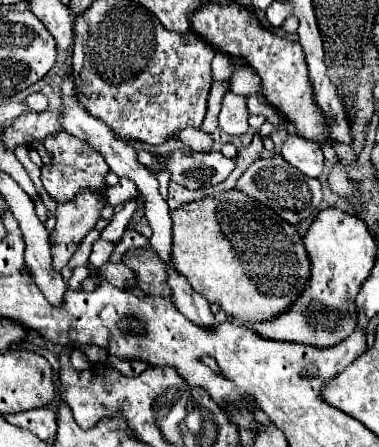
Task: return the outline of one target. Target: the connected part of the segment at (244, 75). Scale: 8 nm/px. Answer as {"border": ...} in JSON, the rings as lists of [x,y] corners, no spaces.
{"border":[[[247,66],[247,68],[241,68],[241,70],[235,70],[231,74],[231,86],[229,90],[235,92],[235,94],[241,94],[241,96],[263,96],[263,84],[259,80],[259,76]]]}

